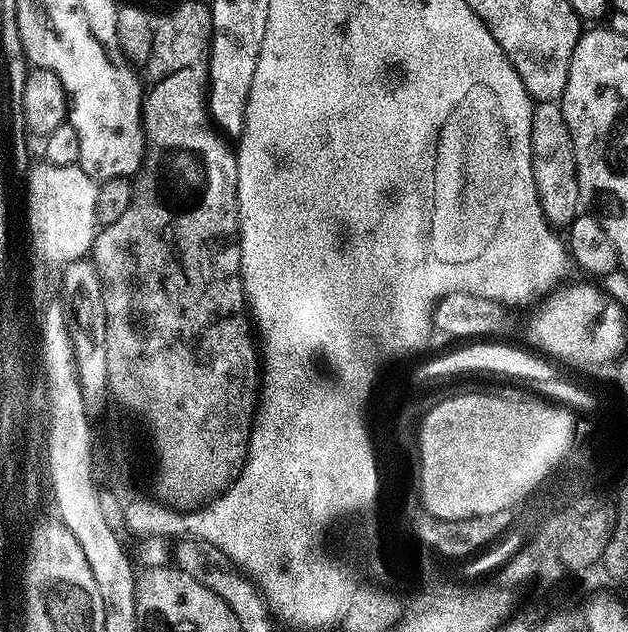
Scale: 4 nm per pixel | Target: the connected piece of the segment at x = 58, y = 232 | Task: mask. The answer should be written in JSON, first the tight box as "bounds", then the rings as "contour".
{"bounds":[25,164,101,262],"contour":[[[35,164],[30,167],[25,179],[25,190],[31,193],[31,229],[34,230],[35,246],[39,246],[39,254],[43,254],[43,258],[55,258],[55,262],[76,262],[79,258],[88,257],[101,229],[100,183],[77,164]]]}

